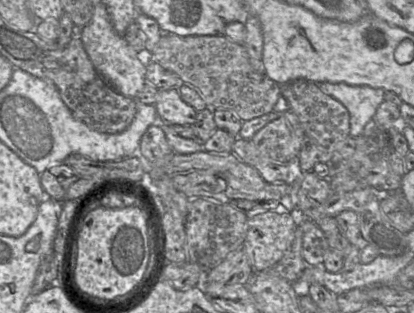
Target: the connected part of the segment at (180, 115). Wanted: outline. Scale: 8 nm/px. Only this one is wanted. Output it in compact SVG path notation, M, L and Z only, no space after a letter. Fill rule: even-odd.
M178 88L161 90L155 104L160 123L194 125L198 112L180 96Z

